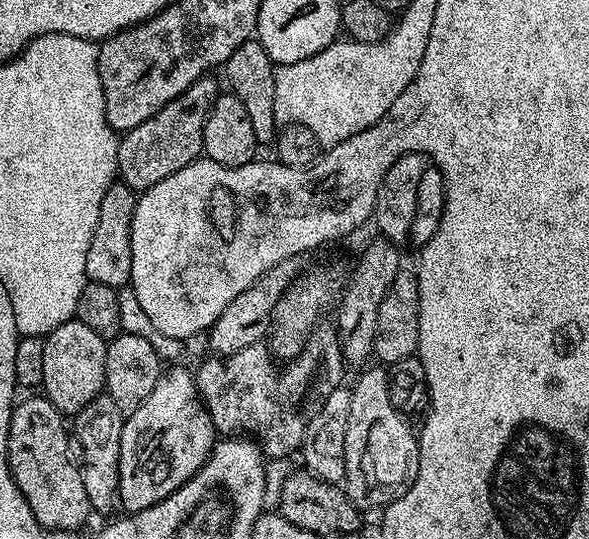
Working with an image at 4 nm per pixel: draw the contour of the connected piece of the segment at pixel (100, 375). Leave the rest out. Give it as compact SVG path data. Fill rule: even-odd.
M76 318L56 326L45 336L41 391L60 413L76 414L88 406L88 402L103 395L106 386L106 345L107 341L102 340L96 330L88 330L88 326Z

